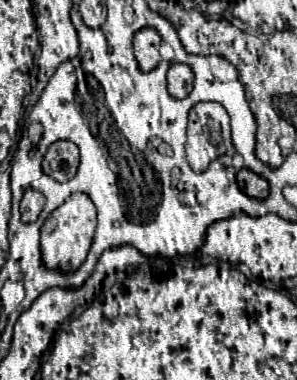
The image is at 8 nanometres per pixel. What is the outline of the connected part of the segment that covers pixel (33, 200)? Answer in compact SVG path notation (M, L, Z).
M26 190L24 198L20 202L22 222L34 222L42 208L44 208L44 196L40 192L36 192L36 190Z

